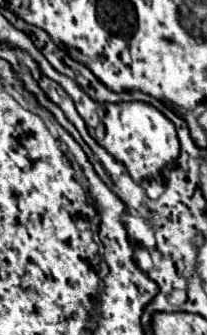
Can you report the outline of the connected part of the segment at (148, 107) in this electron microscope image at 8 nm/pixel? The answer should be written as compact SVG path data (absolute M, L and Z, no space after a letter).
M44 72L44 74L52 80L56 80L70 94L70 98L76 104L78 114L88 124L90 136L96 138L96 142L100 146L104 146L118 162L122 162L136 182L164 174L174 164L174 160L178 158L180 144L178 144L178 138L176 138L176 128L152 104L138 102L138 100L116 102L116 104L96 102L80 88L80 84L76 84L76 80L68 78L60 72Z

